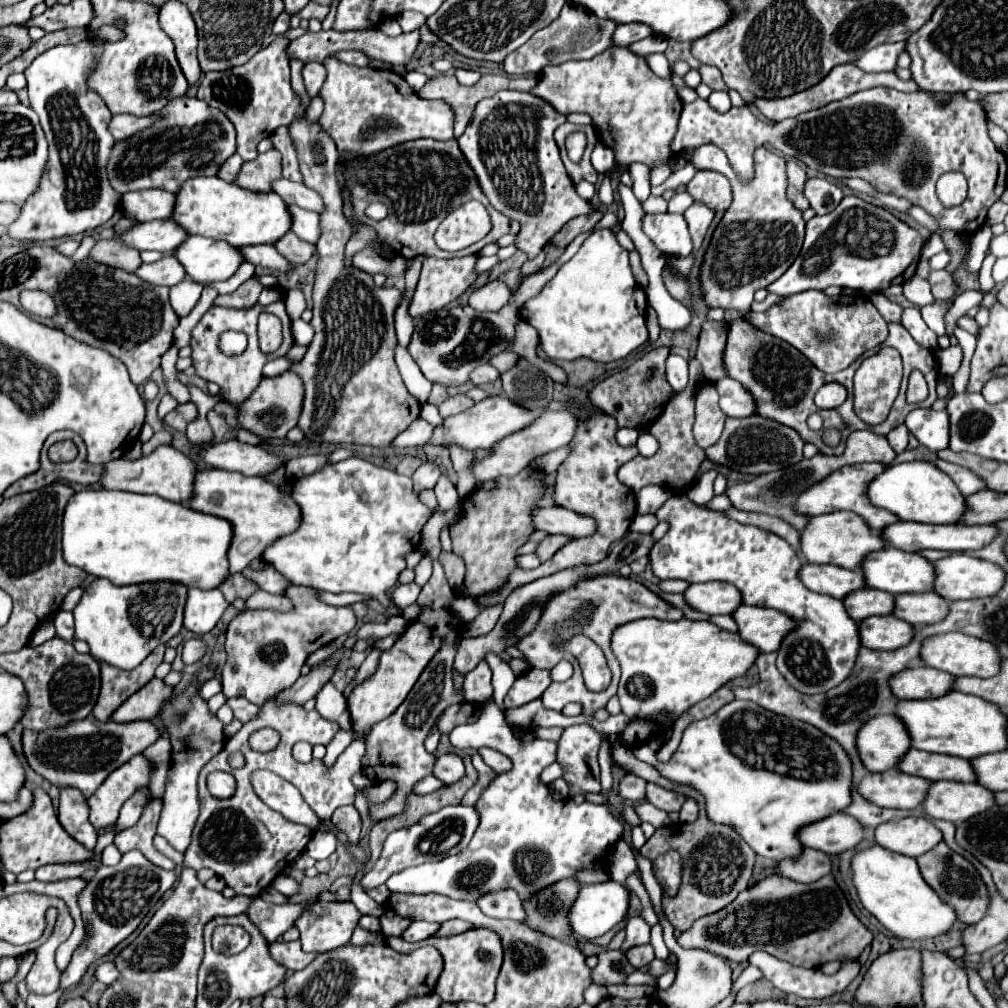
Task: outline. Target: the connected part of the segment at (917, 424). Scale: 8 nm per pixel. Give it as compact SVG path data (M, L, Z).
M915 409L905 419L905 427L931 451L949 447L949 415L945 411Z

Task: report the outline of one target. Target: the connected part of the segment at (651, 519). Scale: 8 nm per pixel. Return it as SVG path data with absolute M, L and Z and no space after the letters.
M653 513L637 515L637 517L633 519L633 523L631 523L631 529L633 529L633 531L641 531L641 533L649 533L649 531L655 529L657 523L659 523L659 521L657 521L657 517L655 517Z

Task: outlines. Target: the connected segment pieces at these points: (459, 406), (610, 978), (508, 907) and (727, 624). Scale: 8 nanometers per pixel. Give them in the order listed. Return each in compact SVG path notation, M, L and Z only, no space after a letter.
M459 393L459 395L453 395L453 397L445 399L439 405L439 413L441 413L441 417L447 417L447 415L453 415L453 413L461 413L461 411L465 411L469 407L473 407L473 399Z
M603 951L599 953L599 963L591 969L591 981L597 985L623 983L629 973L635 969L629 965L627 957L621 951Z
M509 889L509 893L491 893L489 897L481 897L477 905L485 915L495 919L511 919L519 923L527 919L525 909L517 899L517 893L513 893L513 889Z
M713 615L713 617L709 617L709 621L715 623L723 631L729 631L729 633L737 631L735 625L733 625L733 617L729 617L729 615Z

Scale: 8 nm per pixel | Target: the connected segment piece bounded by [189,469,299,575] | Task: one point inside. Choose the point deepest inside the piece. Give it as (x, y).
(258, 512)

